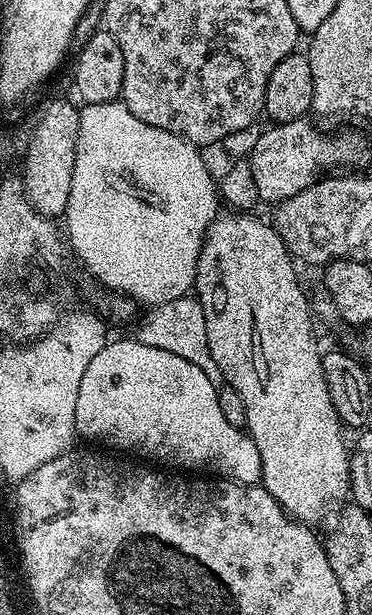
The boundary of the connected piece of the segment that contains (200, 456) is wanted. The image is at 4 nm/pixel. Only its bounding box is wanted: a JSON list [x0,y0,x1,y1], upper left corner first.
[75,340,261,486]

